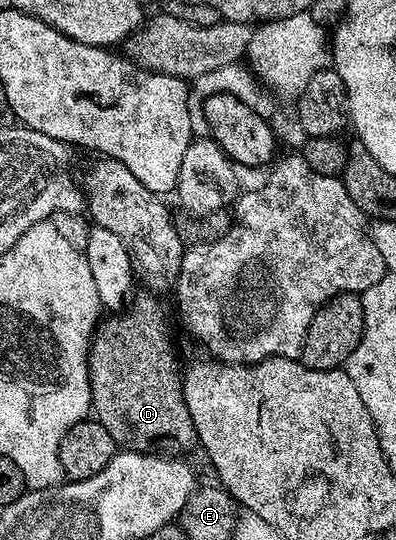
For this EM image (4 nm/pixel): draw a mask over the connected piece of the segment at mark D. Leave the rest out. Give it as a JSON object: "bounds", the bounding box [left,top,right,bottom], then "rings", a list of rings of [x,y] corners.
{"bounds":[89,289,198,456],"rings":[[[138,289],[132,305],[110,313],[103,324],[98,325],[89,352],[89,383],[93,392],[91,410],[96,421],[103,423],[107,432],[111,432],[118,447],[138,450],[141,454],[181,456],[186,453],[184,450],[198,445],[197,429],[187,408],[183,374],[180,369],[177,371],[177,358],[172,354],[169,326],[161,322],[161,306],[152,297],[156,298],[148,289]]]}

